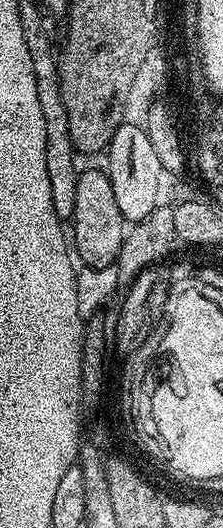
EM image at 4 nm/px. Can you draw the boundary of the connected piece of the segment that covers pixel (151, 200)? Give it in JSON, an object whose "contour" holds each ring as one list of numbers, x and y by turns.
{"contour":[[124,121,111,137,111,144,105,151,106,158,105,169,113,184,113,200,117,200,121,216,131,224,145,220,145,216,149,216,149,212,153,212,157,206,158,184,165,178,147,131,142,125]]}

